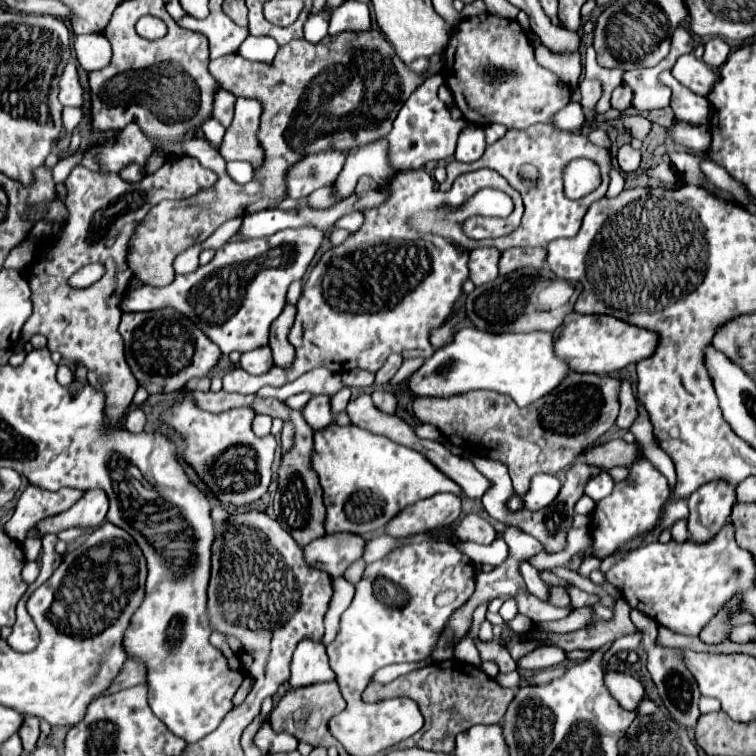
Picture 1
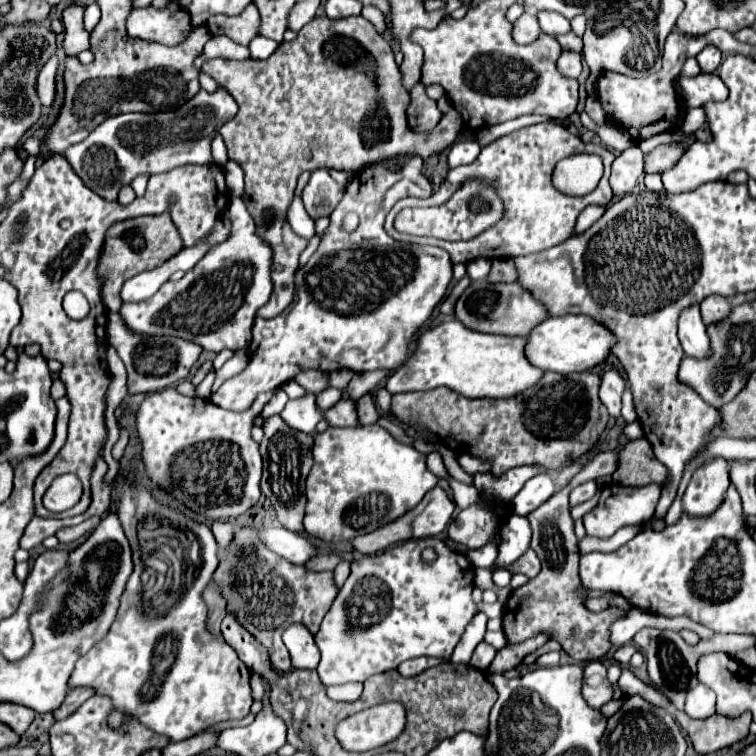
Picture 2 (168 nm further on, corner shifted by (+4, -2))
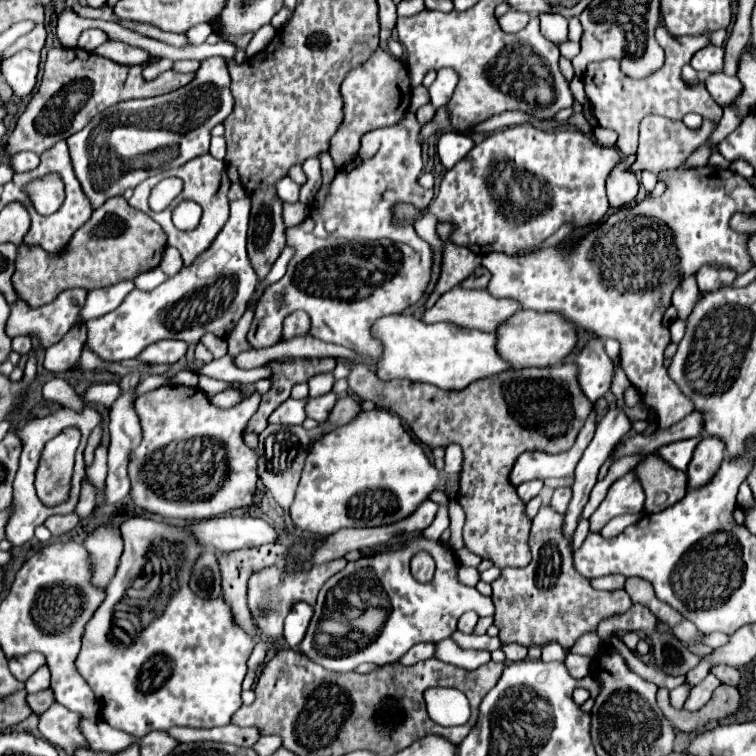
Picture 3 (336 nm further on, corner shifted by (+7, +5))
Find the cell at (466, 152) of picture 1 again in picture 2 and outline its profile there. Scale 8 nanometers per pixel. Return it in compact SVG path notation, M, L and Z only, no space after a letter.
M465 139L465 141L457 141L451 145L449 151L449 167L459 167L459 165L469 165L477 159L481 147L477 145L475 139Z

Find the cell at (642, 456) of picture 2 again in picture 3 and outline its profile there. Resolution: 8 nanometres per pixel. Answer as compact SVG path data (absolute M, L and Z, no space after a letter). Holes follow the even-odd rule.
M650 454L636 466L636 474L642 482L642 488L646 492L646 512L660 512L678 500L686 496L686 486L688 486L688 476L686 472L680 472L660 460L656 454ZM658 492L666 492L666 502L656 504L654 498Z

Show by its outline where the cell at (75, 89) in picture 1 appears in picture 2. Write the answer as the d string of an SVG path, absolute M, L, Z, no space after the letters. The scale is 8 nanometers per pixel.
M53 55L41 69L39 79L37 79L37 93L39 99L45 107L51 107L55 101L55 75L57 75L57 67L59 67L59 59L57 55Z

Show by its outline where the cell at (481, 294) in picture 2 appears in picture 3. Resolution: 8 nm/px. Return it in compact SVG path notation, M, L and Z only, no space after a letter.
M462 286L452 288L446 292L430 310L422 314L422 322L436 324L436 322L452 322L462 328L476 328L482 332L496 332L496 328L510 318L514 312L520 310L520 304L516 304L510 298L494 298L488 294L488 290L466 290Z

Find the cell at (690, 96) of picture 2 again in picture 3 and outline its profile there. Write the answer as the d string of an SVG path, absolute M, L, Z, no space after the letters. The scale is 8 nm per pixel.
M724 72L710 74L706 78L706 88L708 88L710 96L716 100L716 104L720 104L722 108L732 106L734 100L742 94L740 80L736 76L726 76Z

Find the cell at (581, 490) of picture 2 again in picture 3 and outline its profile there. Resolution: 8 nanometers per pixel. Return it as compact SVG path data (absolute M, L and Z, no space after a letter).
M556 488L554 494L552 494L552 498L550 498L550 502L548 502L548 506L554 508L556 512L564 514L566 508L568 508L568 504L570 504L570 498L572 498L572 490L570 488Z

